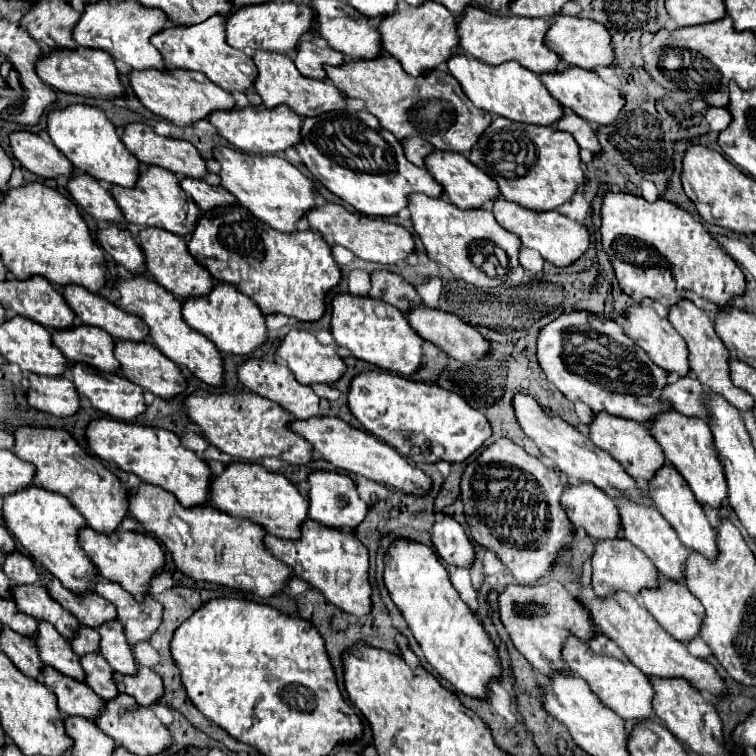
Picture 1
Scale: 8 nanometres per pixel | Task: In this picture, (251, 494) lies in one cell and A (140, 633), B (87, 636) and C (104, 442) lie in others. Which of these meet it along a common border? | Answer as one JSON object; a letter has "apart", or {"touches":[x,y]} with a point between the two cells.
{"A":"apart","B":"apart","C":{"touches":[209,488]}}

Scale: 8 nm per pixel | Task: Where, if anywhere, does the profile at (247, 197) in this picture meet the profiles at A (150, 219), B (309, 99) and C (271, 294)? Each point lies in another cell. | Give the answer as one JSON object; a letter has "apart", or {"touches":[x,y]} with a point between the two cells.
{"A":"apart","B":"apart","C":{"touches":[263,222]}}

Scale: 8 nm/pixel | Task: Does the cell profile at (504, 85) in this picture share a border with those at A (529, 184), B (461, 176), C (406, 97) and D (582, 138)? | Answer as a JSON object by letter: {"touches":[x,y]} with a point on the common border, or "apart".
{"A":{"touches":[522,122]},"B":"apart","C":{"touches":[465,94]},"D":{"touches":[559,118]}}

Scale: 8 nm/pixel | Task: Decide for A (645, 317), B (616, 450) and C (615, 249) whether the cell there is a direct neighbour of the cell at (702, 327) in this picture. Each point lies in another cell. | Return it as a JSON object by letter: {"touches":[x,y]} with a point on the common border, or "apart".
{"A":{"touches":[683,339]},"B":"apart","C":{"touches":[693,303]}}

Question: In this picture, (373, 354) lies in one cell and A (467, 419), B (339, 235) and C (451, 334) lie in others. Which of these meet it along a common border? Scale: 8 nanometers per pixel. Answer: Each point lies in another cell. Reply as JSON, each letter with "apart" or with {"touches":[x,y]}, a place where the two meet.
{"A":{"touches":[390,372]},"B":"apart","C":{"touches":[412,327]}}

